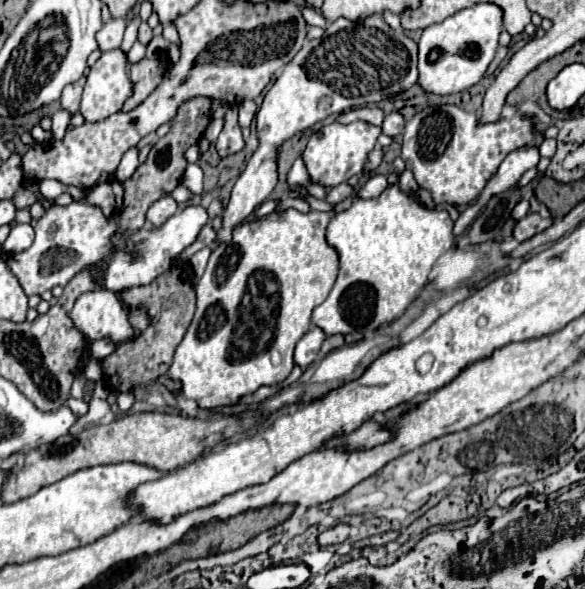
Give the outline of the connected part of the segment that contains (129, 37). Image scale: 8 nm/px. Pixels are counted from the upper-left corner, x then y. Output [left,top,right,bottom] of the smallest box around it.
[122,17,140,53]

